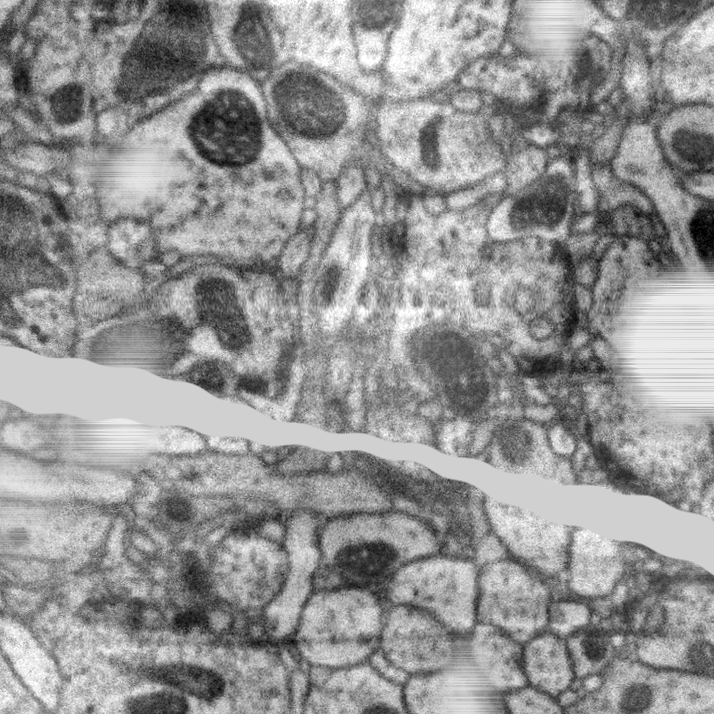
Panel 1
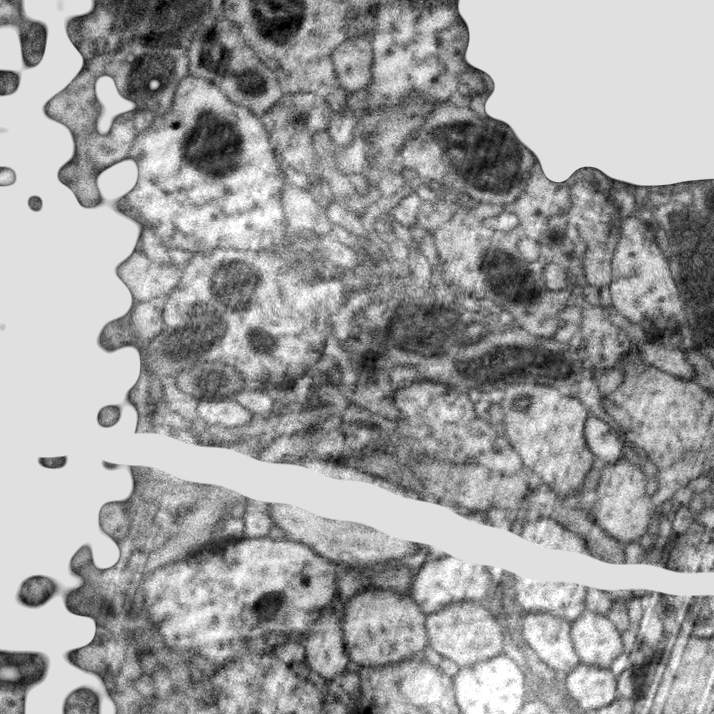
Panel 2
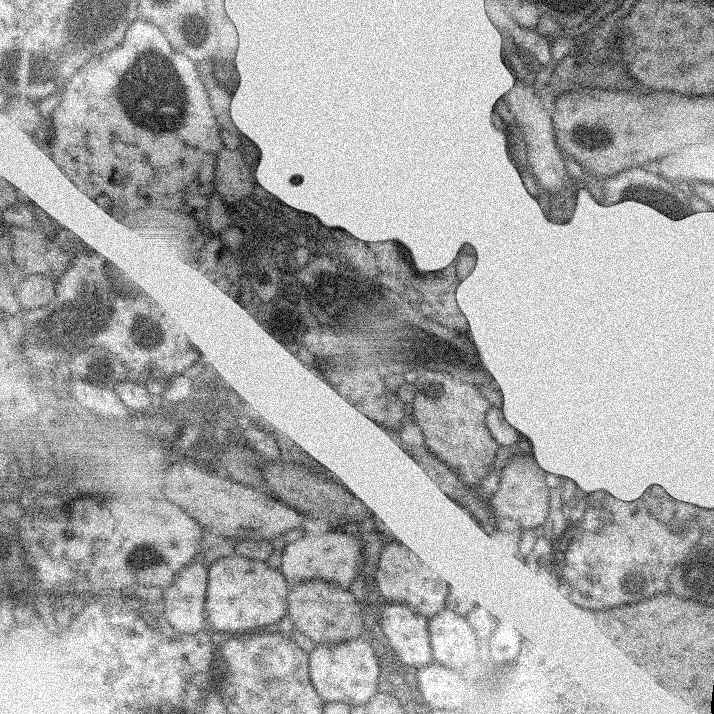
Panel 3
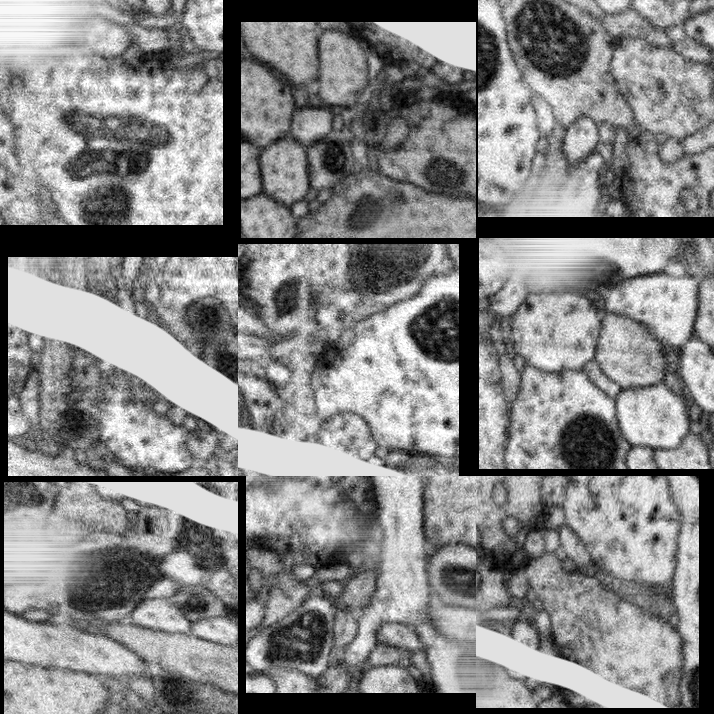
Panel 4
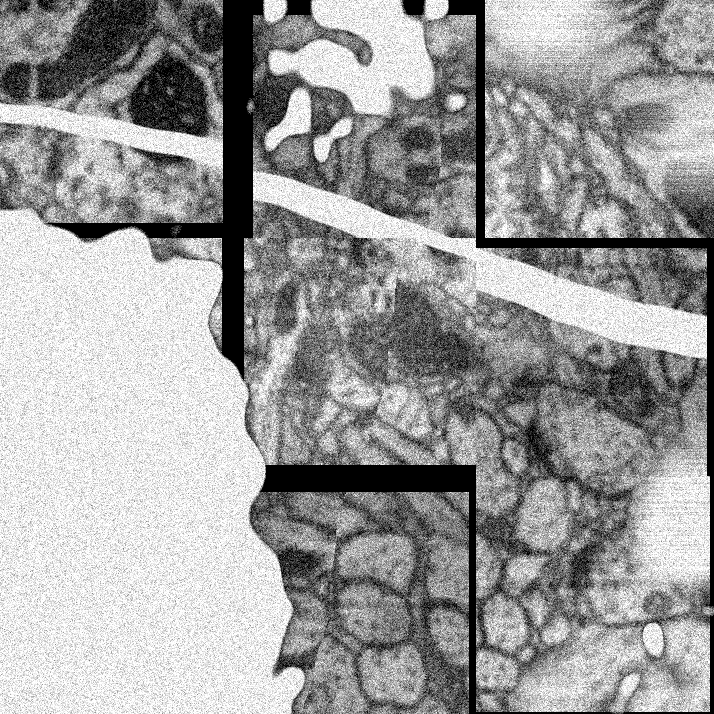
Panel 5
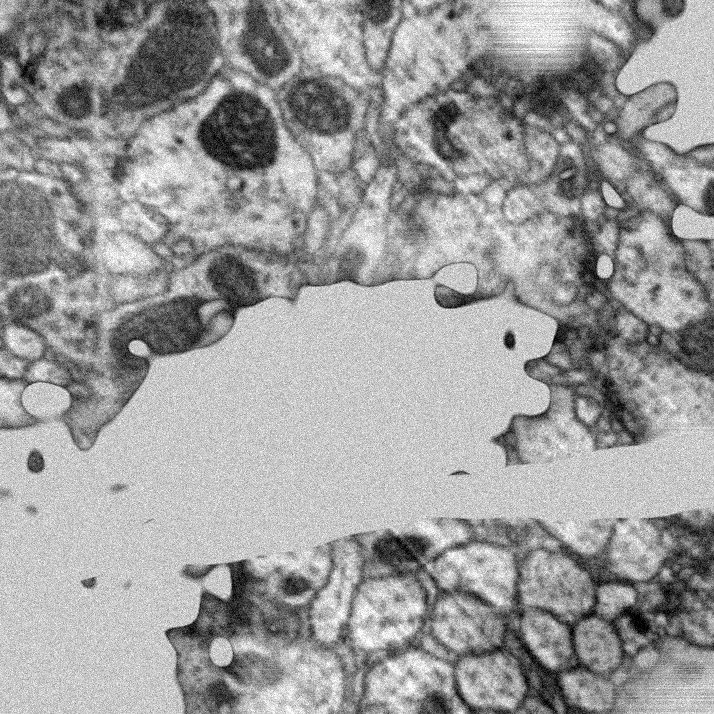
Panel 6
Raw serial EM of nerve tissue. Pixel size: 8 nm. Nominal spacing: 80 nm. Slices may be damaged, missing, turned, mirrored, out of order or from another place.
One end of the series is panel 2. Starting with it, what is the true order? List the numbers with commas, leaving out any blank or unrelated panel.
2, 3, 5, 6, 1, 4

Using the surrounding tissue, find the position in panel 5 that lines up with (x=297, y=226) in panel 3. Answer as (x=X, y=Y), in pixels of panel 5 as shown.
(x=324, y=264)

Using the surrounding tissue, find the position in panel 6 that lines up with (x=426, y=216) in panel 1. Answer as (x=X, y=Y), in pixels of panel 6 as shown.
(x=441, y=203)

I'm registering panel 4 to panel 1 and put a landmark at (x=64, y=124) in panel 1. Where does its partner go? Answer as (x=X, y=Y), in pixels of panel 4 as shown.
(x=281, y=315)

